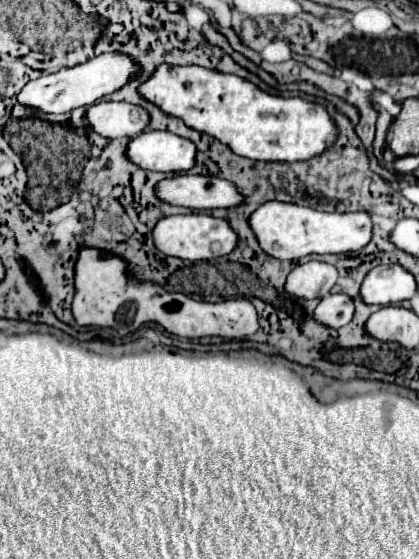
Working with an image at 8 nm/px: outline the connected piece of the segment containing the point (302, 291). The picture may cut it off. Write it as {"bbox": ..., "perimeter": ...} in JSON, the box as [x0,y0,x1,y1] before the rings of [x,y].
{"bbox":[287,261,339,299],"perimeter":[[[309,261],[305,265],[297,265],[287,277],[287,293],[299,299],[317,299],[333,289],[339,279],[339,271],[335,265],[323,261]]]}

